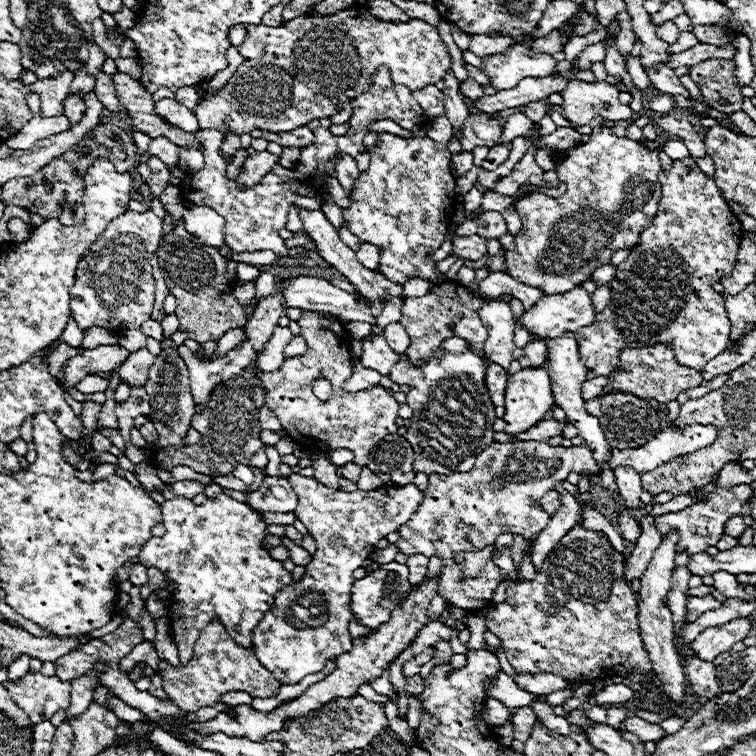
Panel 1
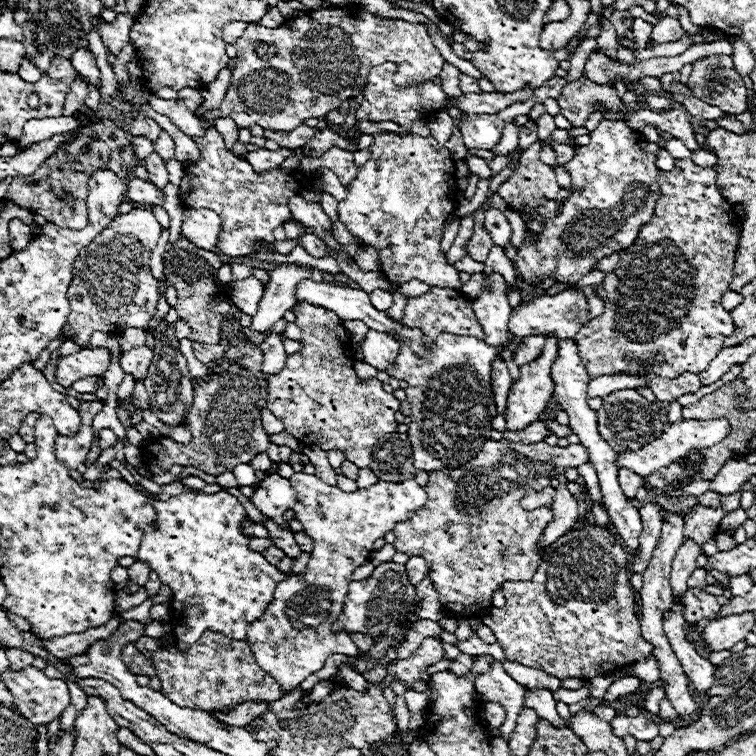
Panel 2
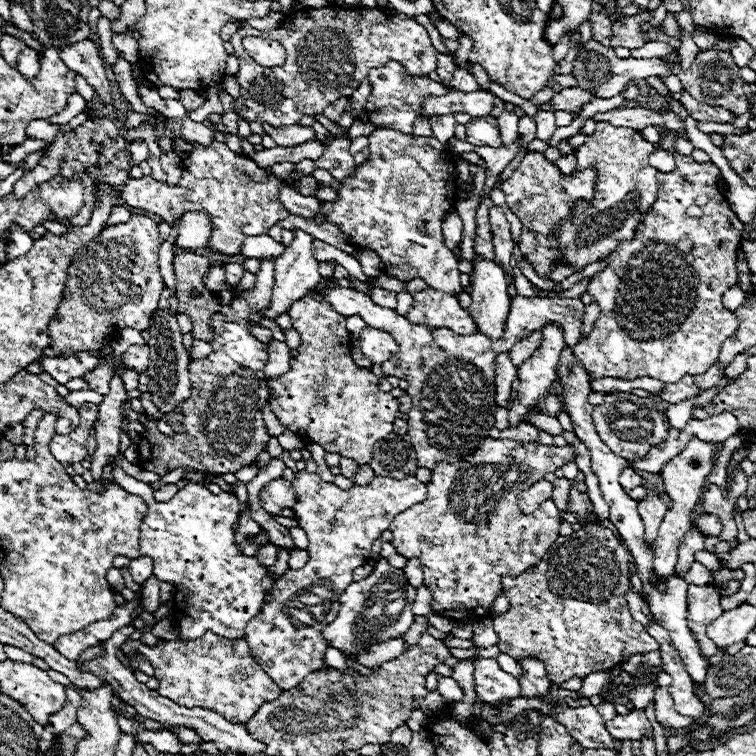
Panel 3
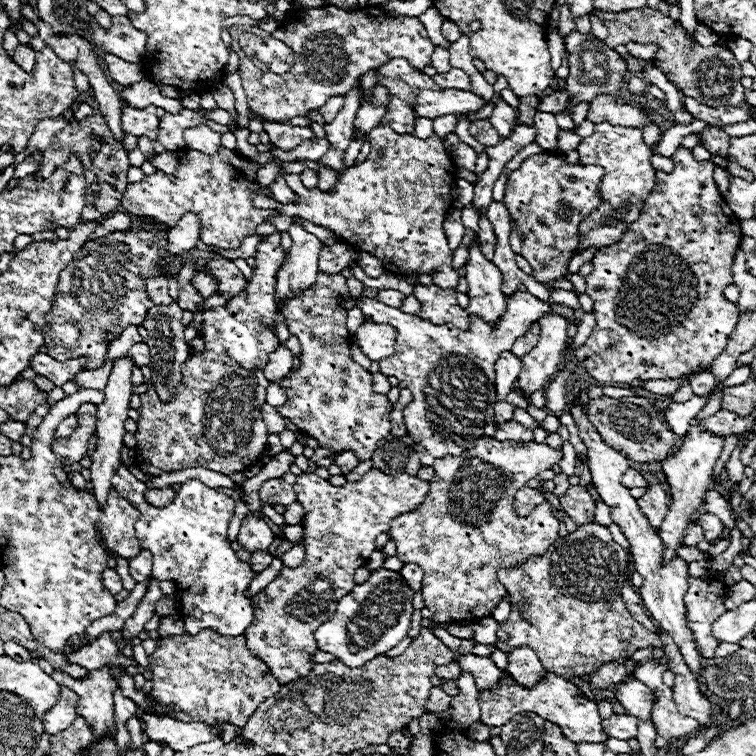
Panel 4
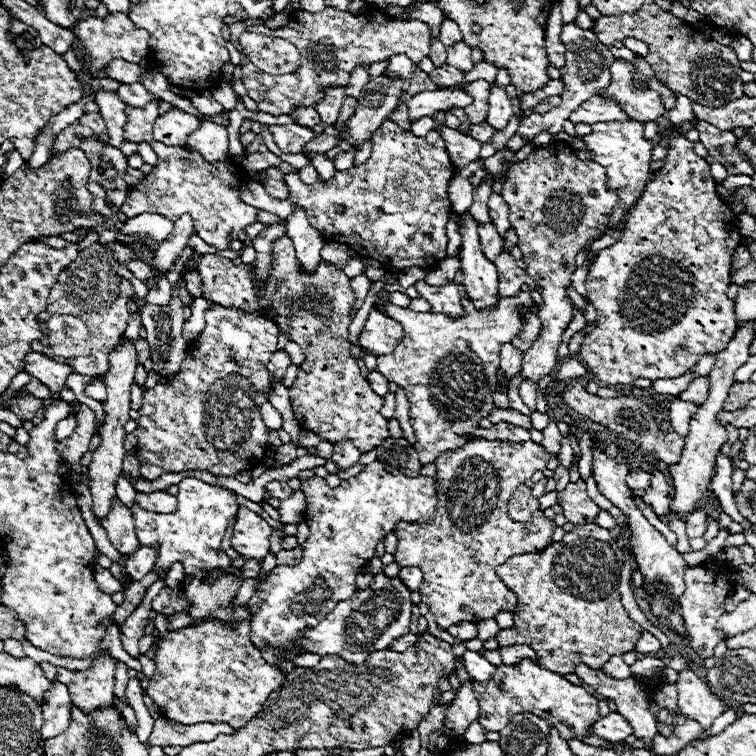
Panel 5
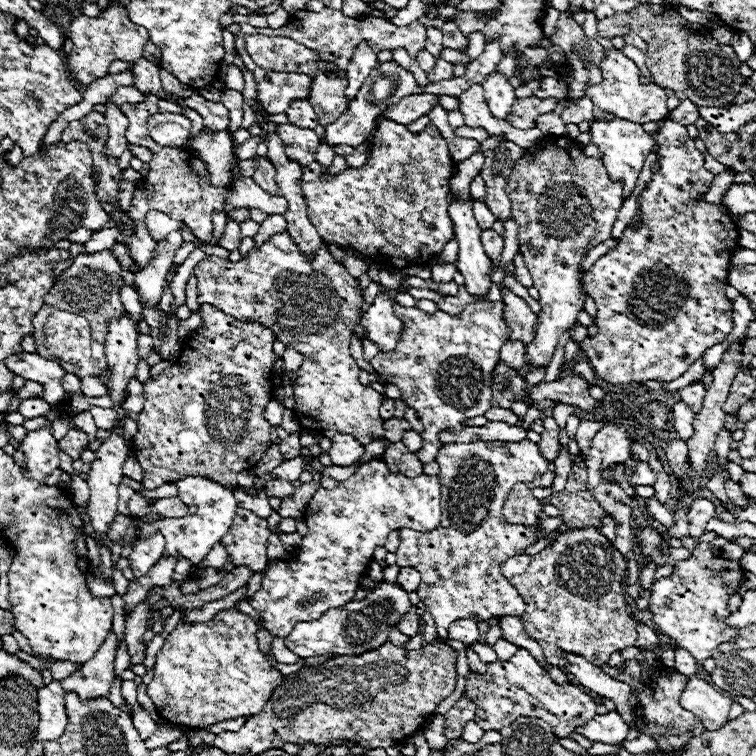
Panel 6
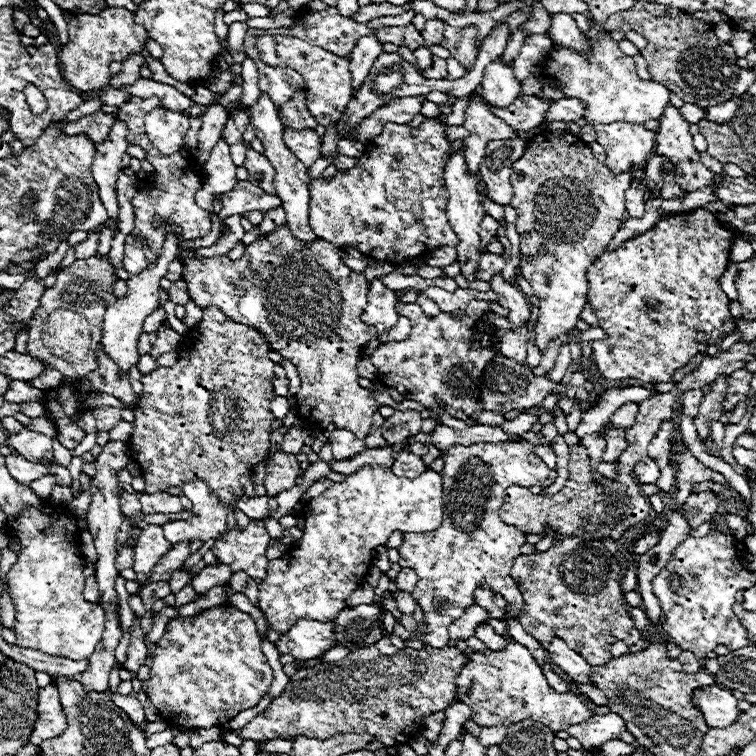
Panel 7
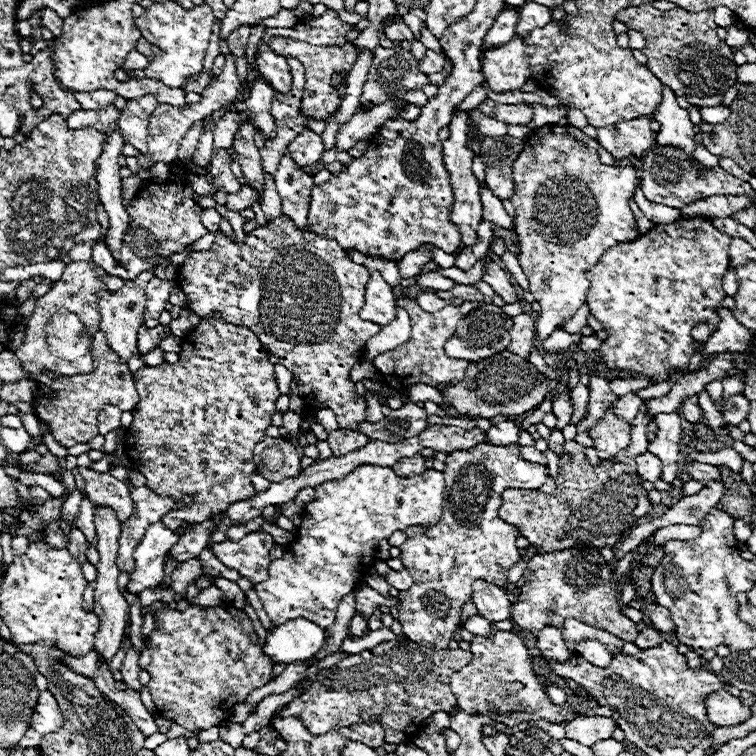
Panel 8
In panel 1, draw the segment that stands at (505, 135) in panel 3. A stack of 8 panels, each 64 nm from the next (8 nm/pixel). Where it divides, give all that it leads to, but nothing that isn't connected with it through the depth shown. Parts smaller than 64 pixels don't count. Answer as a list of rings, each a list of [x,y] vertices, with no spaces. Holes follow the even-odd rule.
[[[510,142],[510,144],[498,144],[498,146],[490,148],[486,160],[482,162],[482,168],[486,168],[486,170],[494,170],[496,166],[500,166],[500,164],[508,158],[510,148],[512,148],[512,142]]]

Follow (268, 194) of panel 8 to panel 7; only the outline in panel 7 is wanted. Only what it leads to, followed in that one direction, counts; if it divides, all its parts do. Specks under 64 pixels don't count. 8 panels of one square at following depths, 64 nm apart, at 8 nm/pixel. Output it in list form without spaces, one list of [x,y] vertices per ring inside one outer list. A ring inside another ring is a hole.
[[[272,208],[272,210],[264,210],[264,220],[260,224],[260,232],[266,234],[266,232],[272,232],[276,226],[280,226],[282,222],[286,222],[284,218],[284,208]]]

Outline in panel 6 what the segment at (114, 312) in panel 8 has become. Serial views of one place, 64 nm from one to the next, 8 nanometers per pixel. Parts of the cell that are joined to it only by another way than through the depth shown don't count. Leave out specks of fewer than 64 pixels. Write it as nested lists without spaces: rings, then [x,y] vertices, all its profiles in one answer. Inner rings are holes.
[[[178,230],[170,232],[156,248],[154,258],[150,260],[150,264],[134,274],[134,284],[136,284],[136,292],[140,296],[140,304],[148,304],[148,306],[158,306],[160,296],[162,296],[162,284],[166,280],[168,268],[172,266],[172,258],[176,254],[176,250],[182,246],[182,234]],[[130,314],[108,320],[108,336],[106,336],[106,358],[108,366],[112,368],[110,378],[110,396],[114,402],[124,402],[122,394],[128,386],[128,380],[136,372],[138,352],[136,352],[136,338],[138,326],[130,320]]]

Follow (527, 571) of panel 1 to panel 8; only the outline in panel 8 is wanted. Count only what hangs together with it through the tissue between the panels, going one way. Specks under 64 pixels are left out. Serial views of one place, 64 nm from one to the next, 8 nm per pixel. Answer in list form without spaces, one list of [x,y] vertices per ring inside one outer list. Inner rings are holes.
[[[476,444],[468,450],[458,450],[448,454],[446,468],[444,468],[446,492],[444,492],[444,508],[442,516],[432,526],[416,526],[408,528],[406,542],[400,546],[402,554],[400,560],[408,572],[412,572],[412,588],[398,592],[398,620],[402,622],[402,632],[416,644],[426,648],[444,650],[454,636],[456,626],[460,624],[460,612],[464,602],[472,594],[474,580],[486,580],[504,588],[506,572],[518,562],[520,552],[516,548],[516,538],[520,536],[516,526],[506,524],[498,516],[498,508],[502,504],[502,492],[506,486],[522,486],[522,488],[540,488],[546,482],[548,468],[542,464],[526,462],[520,452],[518,444],[512,446],[492,446],[492,444]]]

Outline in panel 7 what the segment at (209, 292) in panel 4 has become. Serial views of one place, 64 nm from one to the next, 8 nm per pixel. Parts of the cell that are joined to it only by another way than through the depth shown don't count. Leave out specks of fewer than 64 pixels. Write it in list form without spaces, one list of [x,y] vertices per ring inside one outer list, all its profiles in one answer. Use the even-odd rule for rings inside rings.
[[[189,300],[189,302],[185,305],[185,310],[186,314],[184,318],[182,318],[182,322],[184,322],[186,326],[192,328],[194,324],[198,324],[198,322],[202,319],[202,309],[196,306],[192,300]]]

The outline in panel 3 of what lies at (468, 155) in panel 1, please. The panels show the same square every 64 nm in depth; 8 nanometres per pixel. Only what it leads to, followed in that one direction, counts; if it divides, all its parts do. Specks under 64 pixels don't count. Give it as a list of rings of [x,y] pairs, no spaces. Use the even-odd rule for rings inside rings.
[[[518,138],[516,142],[508,144],[508,146],[480,146],[476,148],[478,156],[484,158],[486,162],[486,184],[484,184],[484,192],[482,196],[488,196],[494,188],[494,184],[498,182],[498,176],[504,172],[504,168],[512,162],[512,158],[522,150],[522,138]]]

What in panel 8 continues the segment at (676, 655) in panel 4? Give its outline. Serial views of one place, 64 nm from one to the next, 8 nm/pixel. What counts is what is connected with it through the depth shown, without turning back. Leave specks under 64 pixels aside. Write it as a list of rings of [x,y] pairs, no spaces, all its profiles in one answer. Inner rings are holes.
[[[714,692],[706,698],[706,710],[712,724],[718,726],[732,726],[742,724],[752,716],[750,706],[744,706],[736,696],[728,692]]]

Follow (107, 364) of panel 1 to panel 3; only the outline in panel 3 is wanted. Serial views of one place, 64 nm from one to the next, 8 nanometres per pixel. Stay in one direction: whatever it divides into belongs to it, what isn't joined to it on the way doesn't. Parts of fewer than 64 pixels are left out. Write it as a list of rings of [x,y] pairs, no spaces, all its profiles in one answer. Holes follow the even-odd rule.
[[[78,352],[68,358],[50,358],[50,356],[40,356],[40,366],[44,372],[48,372],[58,384],[66,384],[68,380],[76,376],[84,376],[88,370],[96,368],[100,360],[96,360],[88,352]]]

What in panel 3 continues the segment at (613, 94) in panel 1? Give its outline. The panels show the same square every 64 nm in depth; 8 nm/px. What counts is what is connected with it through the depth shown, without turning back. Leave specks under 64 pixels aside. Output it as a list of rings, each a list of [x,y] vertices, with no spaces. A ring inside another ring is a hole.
[[[564,88],[556,94],[556,98],[550,100],[552,110],[564,110],[564,112],[576,112],[584,102],[590,102],[592,94],[582,88]]]

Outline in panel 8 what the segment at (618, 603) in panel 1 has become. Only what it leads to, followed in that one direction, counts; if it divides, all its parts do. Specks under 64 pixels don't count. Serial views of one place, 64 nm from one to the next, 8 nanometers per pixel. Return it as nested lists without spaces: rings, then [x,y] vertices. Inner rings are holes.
[[[558,550],[550,554],[536,554],[530,558],[524,572],[526,584],[520,588],[520,598],[510,606],[510,614],[516,626],[530,630],[532,634],[542,630],[546,624],[562,628],[564,618],[576,618],[586,624],[598,626],[614,636],[634,642],[638,632],[630,618],[620,612],[616,588],[614,588],[614,570],[608,566],[598,550]],[[586,640],[586,642],[580,642],[580,644],[576,646],[576,650],[580,652],[580,656],[582,656],[584,660],[588,660],[590,664],[596,664],[596,666],[600,666],[600,668],[608,666],[610,660],[612,660],[610,652],[608,652],[598,640]]]

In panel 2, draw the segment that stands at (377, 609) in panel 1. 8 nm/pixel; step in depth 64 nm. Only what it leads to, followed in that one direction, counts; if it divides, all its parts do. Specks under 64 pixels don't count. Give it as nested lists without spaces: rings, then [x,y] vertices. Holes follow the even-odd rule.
[[[384,562],[374,568],[370,578],[350,584],[348,600],[344,602],[344,616],[340,616],[340,620],[332,626],[332,630],[334,632],[344,630],[348,634],[362,632],[376,640],[388,628],[390,622],[406,618],[406,612],[412,606],[414,598],[416,598],[416,588],[410,584],[406,568],[394,562]]]

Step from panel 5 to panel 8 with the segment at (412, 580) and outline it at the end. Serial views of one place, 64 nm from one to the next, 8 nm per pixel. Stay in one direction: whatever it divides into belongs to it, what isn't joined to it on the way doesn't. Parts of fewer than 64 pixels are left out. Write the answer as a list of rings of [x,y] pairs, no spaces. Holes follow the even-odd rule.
[[[388,570],[386,582],[388,582],[392,588],[396,588],[396,590],[408,590],[408,588],[412,586],[412,578],[410,578],[410,574],[408,574],[406,570],[400,570],[400,572]]]

